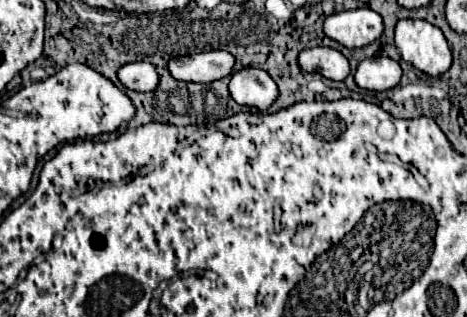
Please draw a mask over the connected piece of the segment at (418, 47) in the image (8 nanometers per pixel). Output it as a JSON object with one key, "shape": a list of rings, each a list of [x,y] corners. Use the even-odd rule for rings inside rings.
{"shape":[[[401,19],[395,27],[401,59],[427,75],[443,75],[451,67],[451,49],[441,29],[421,19]]]}

